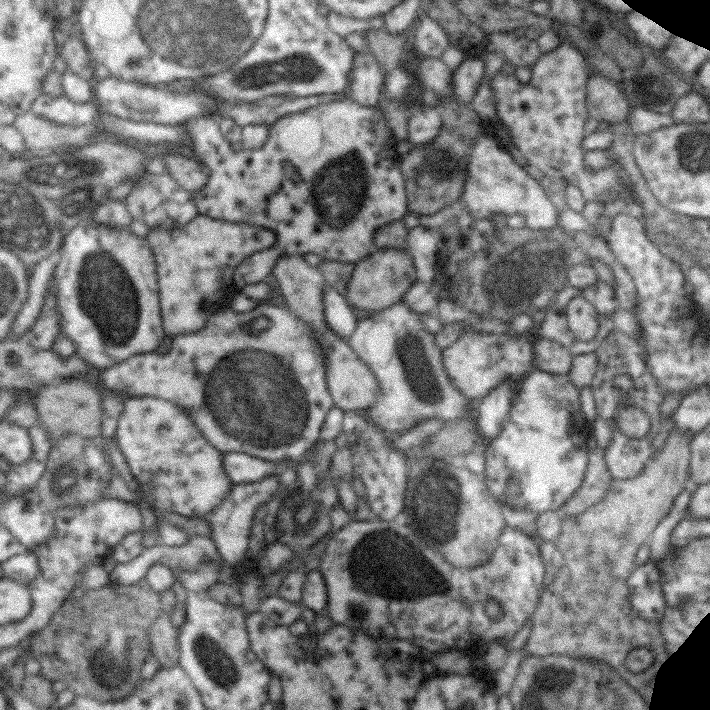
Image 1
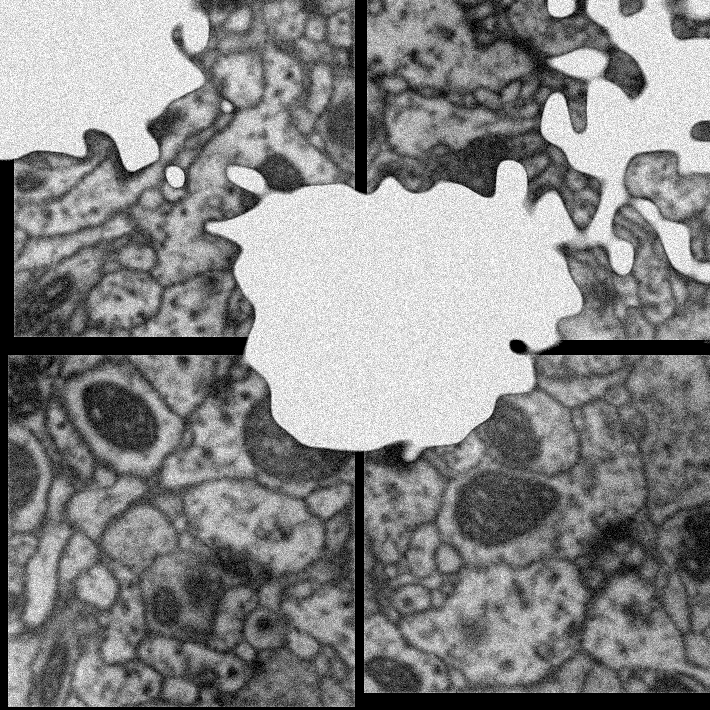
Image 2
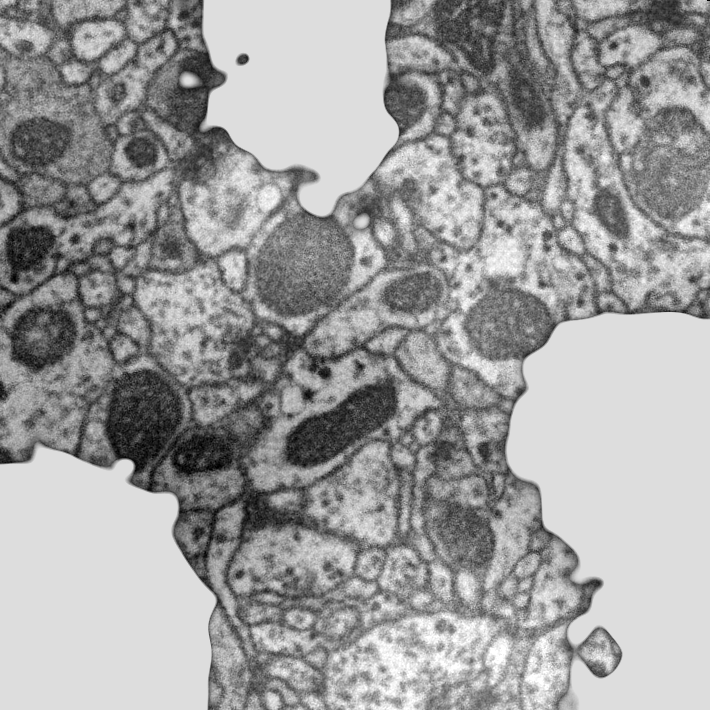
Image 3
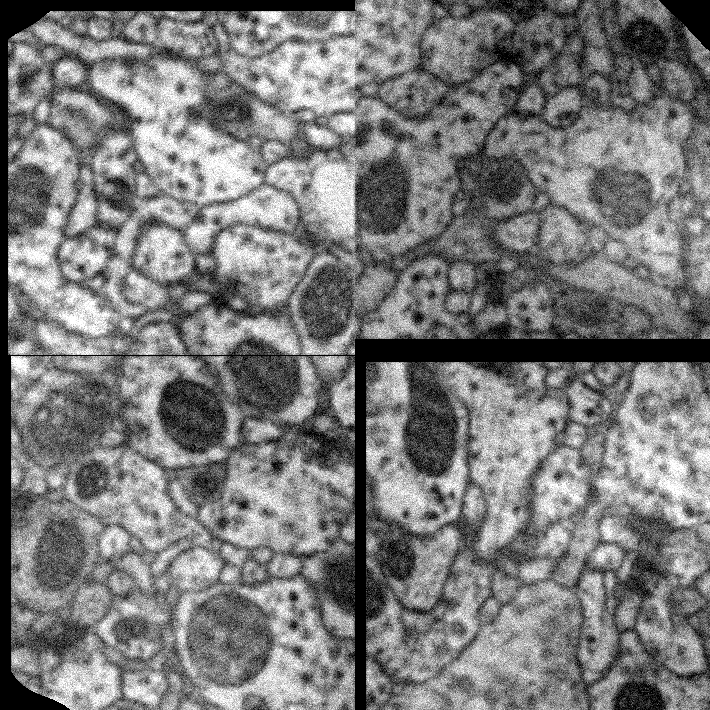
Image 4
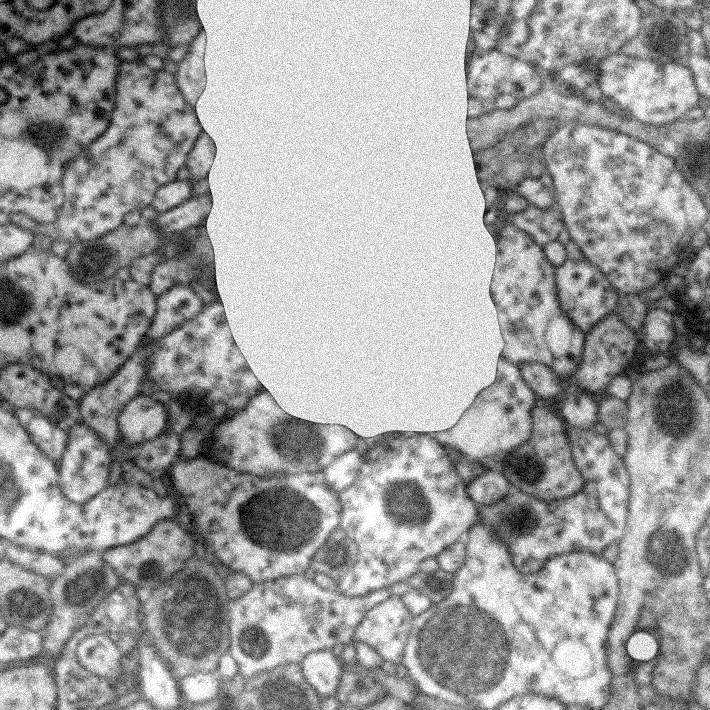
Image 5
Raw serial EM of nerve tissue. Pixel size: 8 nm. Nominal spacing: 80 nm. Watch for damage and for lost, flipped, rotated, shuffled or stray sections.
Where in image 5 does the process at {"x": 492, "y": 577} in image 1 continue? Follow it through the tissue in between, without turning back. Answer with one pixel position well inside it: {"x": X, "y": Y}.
{"x": 536, "y": 530}

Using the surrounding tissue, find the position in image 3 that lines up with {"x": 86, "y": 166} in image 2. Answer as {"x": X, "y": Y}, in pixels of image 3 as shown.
{"x": 624, "y": 165}

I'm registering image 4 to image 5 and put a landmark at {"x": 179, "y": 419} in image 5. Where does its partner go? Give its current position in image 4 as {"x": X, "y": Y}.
{"x": 194, "y": 284}

